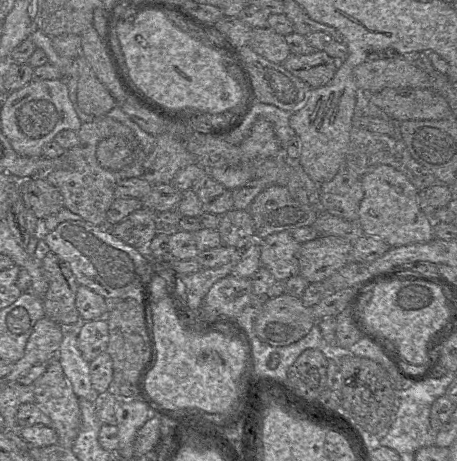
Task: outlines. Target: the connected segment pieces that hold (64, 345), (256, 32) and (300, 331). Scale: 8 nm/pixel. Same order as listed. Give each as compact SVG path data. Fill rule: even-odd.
M75 329L65 330L56 358L76 396L79 399L93 399L96 393L90 379L89 362L79 350Z
M270 28L253 29L248 45L254 52L276 64L283 64L291 54L285 36Z
M282 294L264 303L253 335L271 346L288 346L306 336L317 322L312 307L305 306L300 298Z

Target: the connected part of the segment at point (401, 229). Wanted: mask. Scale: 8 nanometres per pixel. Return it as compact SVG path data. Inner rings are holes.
M377 165L360 178L364 196L358 209L358 223L365 235L383 240L390 247L432 240L433 221L421 211L418 190L400 171L389 165Z

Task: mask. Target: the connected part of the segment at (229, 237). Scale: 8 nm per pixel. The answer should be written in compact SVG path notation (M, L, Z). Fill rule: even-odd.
M233 208L223 214L217 231L220 234L222 246L243 250L255 240L254 223L248 210Z

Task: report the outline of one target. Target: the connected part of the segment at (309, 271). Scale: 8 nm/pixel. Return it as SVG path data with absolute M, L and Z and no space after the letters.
M320 236L301 244L298 274L309 284L324 281L350 261L352 243L338 236Z

